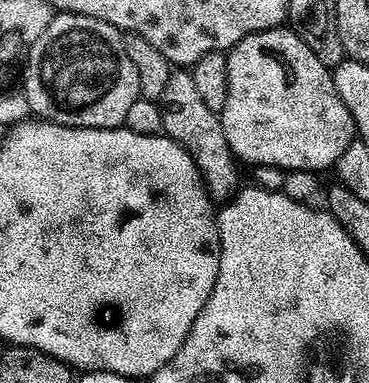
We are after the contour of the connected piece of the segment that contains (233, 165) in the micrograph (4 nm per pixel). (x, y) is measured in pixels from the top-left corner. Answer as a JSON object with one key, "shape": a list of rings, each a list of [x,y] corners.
{"shape":[[[173,70],[170,81],[166,85],[166,93],[162,93],[158,102],[162,113],[163,134],[178,145],[182,145],[186,153],[190,153],[196,168],[200,171],[209,199],[220,205],[227,203],[242,186],[240,180],[242,167],[236,156],[232,154],[230,145],[222,133],[219,114],[210,110],[198,94],[191,70]]]}

